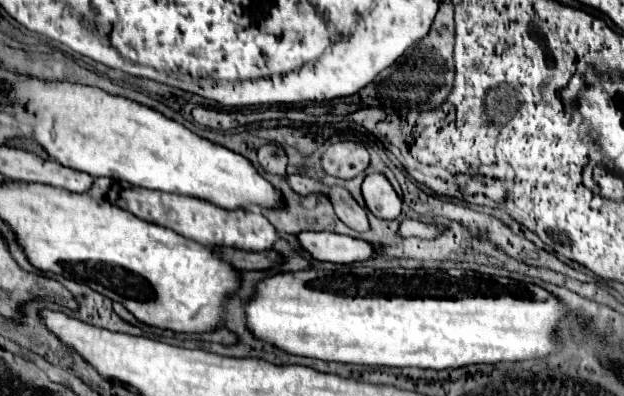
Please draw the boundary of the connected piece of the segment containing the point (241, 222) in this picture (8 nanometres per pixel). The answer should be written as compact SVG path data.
M115 182L109 192L107 200L145 222L153 222L173 232L195 240L205 246L231 246L249 252L269 250L277 240L275 228L261 212L223 212L223 208L215 208L215 204L207 204L205 200L195 200L195 196L171 196L169 192L147 192L147 188L135 188L131 184Z

